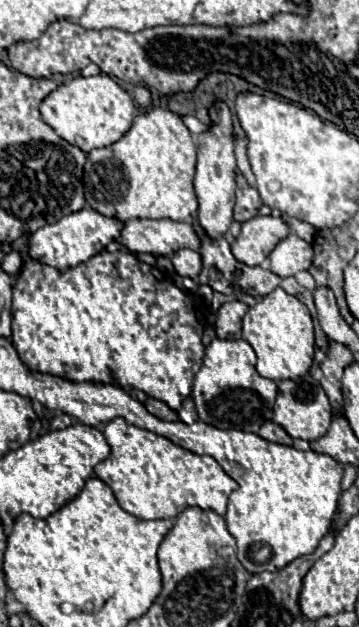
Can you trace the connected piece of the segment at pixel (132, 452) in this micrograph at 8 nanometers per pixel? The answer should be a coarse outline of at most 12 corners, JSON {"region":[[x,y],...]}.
{"region":[[114,418],[94,472],[142,520],[226,514],[212,456]]}

